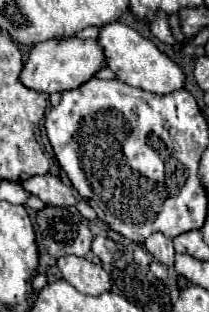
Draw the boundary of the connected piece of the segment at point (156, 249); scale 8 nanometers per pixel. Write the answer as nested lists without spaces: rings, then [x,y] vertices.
[[[161,232],[151,234],[151,236],[145,240],[143,248],[145,248],[155,260],[159,260],[161,264],[165,264],[165,266],[173,266],[175,250],[173,250],[173,242],[171,242],[171,238],[167,238],[165,234],[161,234]]]

